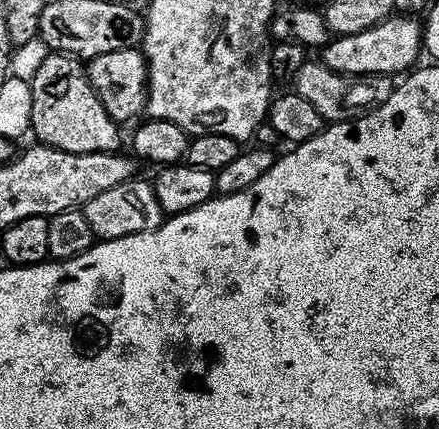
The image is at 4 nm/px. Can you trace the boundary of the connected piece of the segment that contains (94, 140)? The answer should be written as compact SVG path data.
M45 53L45 58L30 75L33 94L31 133L42 146L58 148L62 152L117 153L121 127L102 108L102 100L94 92L88 79L85 63L71 54Z

